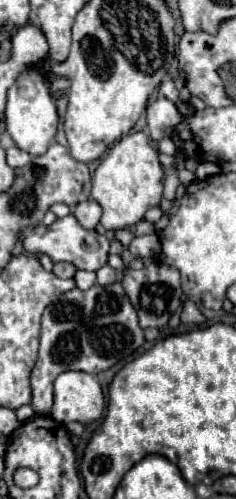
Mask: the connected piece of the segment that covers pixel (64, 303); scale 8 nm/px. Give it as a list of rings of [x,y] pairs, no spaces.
[[[121,283],[93,285],[87,291],[71,289],[51,303],[43,313],[39,357],[31,371],[31,407],[37,415],[49,415],[53,409],[53,383],[57,375],[69,369],[101,373],[131,357],[145,341],[137,313],[131,307]]]

